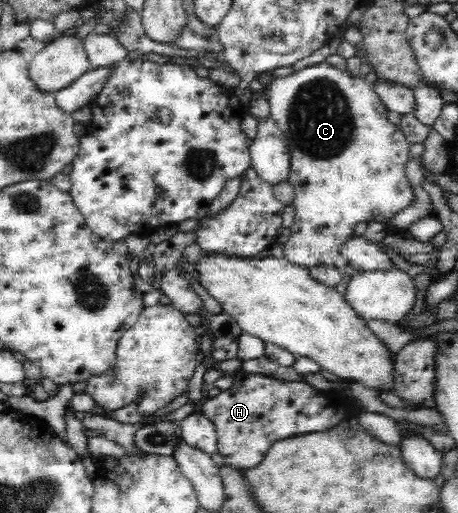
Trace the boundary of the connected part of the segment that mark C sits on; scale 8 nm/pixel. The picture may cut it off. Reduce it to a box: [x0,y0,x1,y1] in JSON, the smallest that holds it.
[268,61,415,274]

